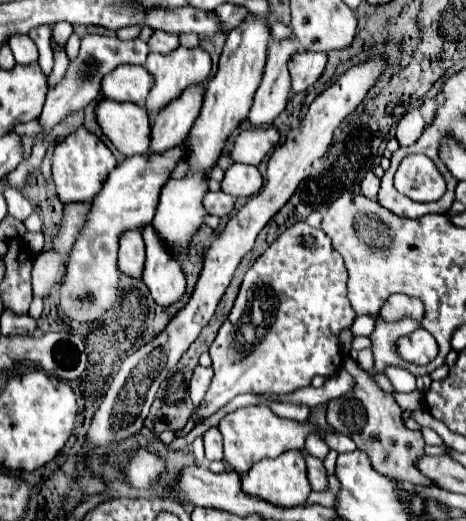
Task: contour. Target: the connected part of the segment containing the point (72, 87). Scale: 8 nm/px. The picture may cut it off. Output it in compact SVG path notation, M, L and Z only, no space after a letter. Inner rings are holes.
M86 35L82 39L82 45L80 45L80 53L76 55L76 59L70 61L62 81L54 87L50 87L48 95L46 95L46 103L44 103L44 109L38 117L38 123L40 123L40 133L34 135L34 137L28 137L28 135L20 135L22 137L22 153L26 151L26 159L30 157L32 153L32 147L40 141L46 141L46 137L52 133L54 125L58 125L64 117L68 117L70 113L74 111L80 111L84 109L88 103L96 101L96 97L100 95L100 83L104 79L106 73L110 73L114 67L122 65L122 63L132 63L132 65L144 65L146 63L146 55L148 55L148 45L140 39L134 39L134 41L120 41L118 37L100 37L100 35Z

